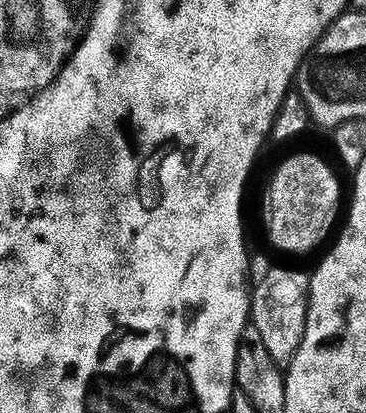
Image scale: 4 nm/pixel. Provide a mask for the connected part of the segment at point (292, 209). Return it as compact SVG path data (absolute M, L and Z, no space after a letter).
M306 151L288 156L270 183L271 245L286 255L306 255L316 250L330 234L335 234L334 222L341 207L343 210L342 183L320 156Z

